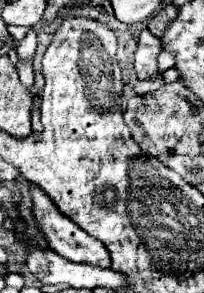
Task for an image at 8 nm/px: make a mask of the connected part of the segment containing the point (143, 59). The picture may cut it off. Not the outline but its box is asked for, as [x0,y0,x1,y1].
[134,29,160,81]

